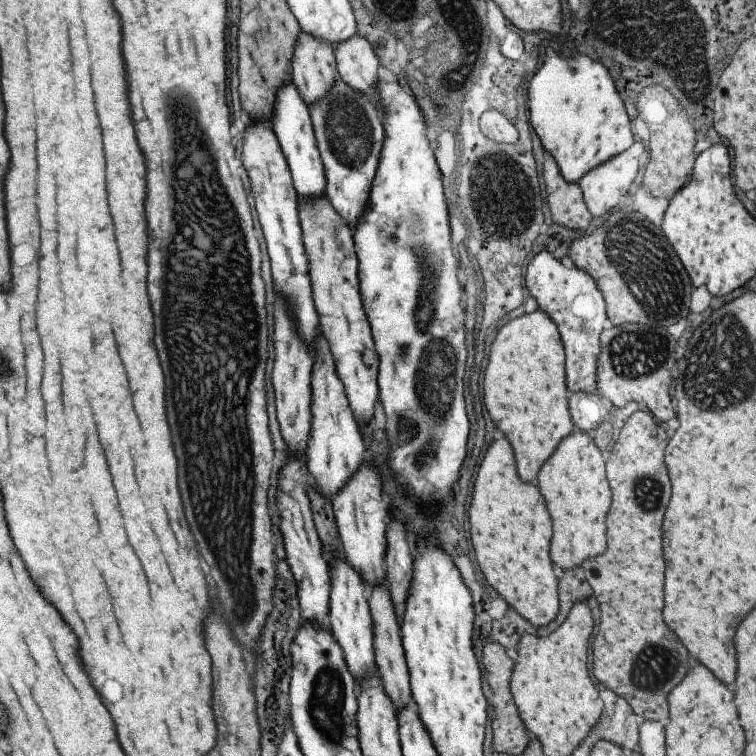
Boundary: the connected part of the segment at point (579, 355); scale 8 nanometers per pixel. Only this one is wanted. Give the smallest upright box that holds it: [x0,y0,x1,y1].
[525,251,605,394]

